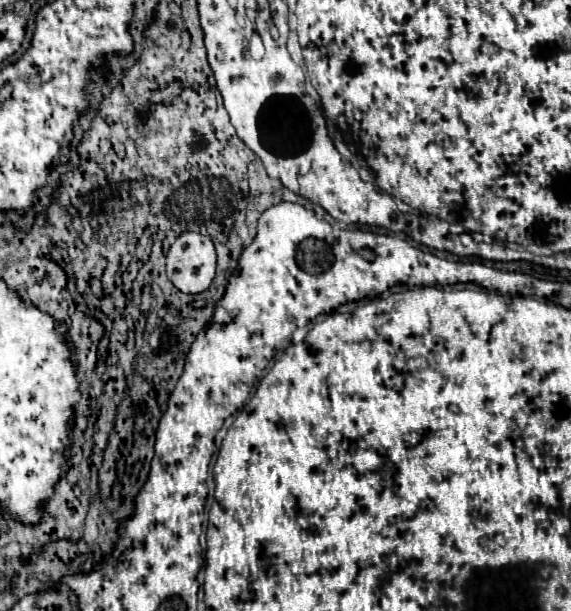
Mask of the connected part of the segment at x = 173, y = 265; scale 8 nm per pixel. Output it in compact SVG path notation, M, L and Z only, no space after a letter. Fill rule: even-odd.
M183 232L169 248L167 276L185 294L199 294L215 278L215 246L209 236Z

